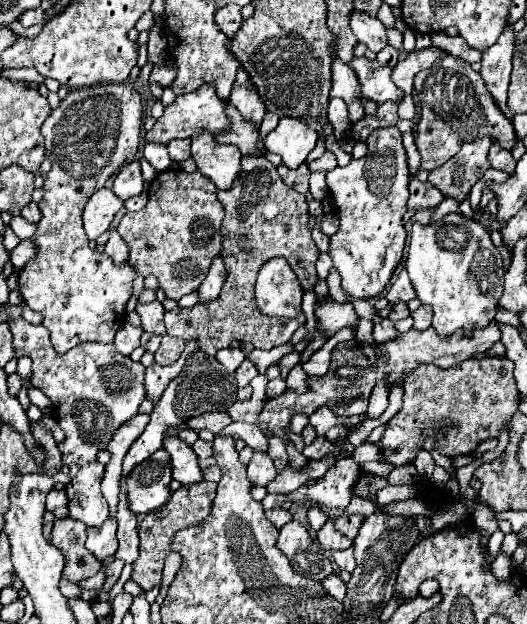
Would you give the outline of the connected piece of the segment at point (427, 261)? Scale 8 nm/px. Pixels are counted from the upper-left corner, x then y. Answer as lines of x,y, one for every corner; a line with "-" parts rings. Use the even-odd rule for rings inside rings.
452,212
440,222
426,226
414,222
404,266
420,302
432,306
432,326
442,338
458,328
464,328
464,332
470,334
474,328
486,328
494,320
504,276
502,256
500,252
496,256
496,252
488,230
464,214

